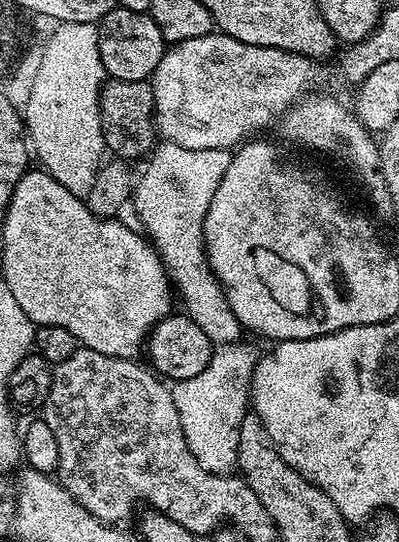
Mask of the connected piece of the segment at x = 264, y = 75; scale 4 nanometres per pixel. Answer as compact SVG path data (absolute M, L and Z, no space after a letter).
M223 33L171 44L150 76L150 107L160 130L159 138L186 149L235 148L255 136L255 131L272 122L273 126L309 90L307 87L316 79L316 67L307 55L246 45Z

